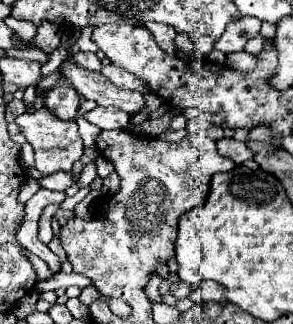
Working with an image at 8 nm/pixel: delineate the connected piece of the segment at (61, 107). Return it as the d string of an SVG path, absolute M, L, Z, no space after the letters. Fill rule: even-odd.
M56 86L46 92L46 108L50 108L58 118L66 122L76 120L80 108L78 92L74 92L70 86Z

